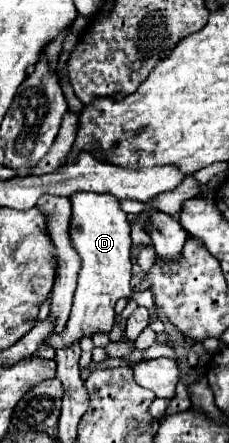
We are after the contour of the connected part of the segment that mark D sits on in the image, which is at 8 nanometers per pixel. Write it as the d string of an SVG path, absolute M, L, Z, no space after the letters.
M74 193L70 197L72 219L70 219L70 241L82 259L78 289L74 293L74 305L70 319L60 335L50 337L50 347L72 345L82 337L94 333L110 333L114 325L114 305L120 297L132 295L130 287L130 223L122 211L120 201L110 193Z

